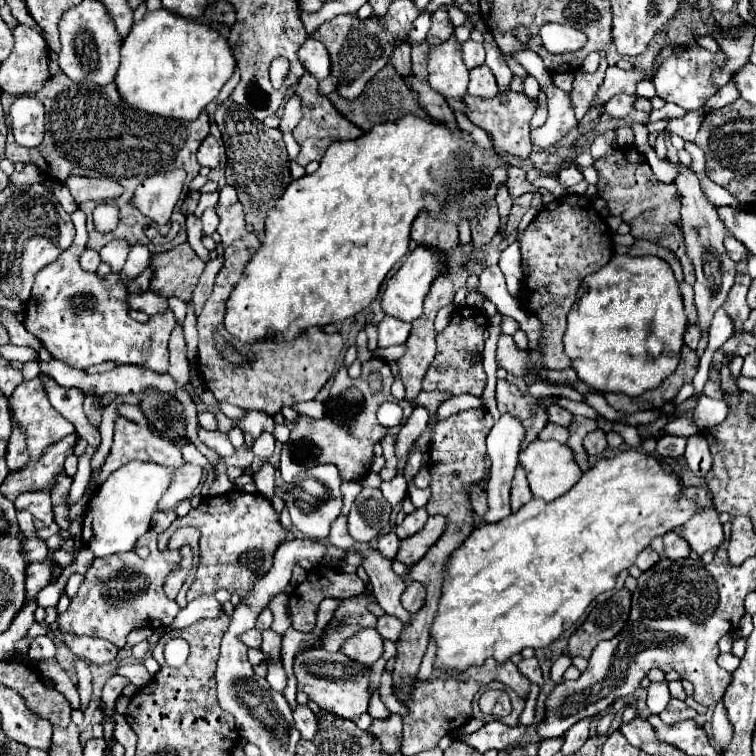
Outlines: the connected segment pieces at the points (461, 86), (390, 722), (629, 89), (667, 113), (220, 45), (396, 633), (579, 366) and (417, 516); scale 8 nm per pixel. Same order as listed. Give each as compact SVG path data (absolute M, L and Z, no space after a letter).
M454 36L428 54L428 82L442 96L460 100L468 88L468 68L462 62L462 46Z
M392 714L388 720L376 720L368 732L378 734L382 752L394 754L396 750L400 750L402 742L402 718L398 714Z
M610 66L606 70L606 78L600 86L600 90L596 92L594 100L592 100L592 106L602 106L604 102L608 102L612 96L620 94L620 92L626 92L626 94L636 94L636 82L644 80L642 72L640 70L620 70L618 66Z
M666 103L665 106L661 109L653 110L650 113L649 121L645 124L645 126L653 121L667 120L669 118L678 118L684 116L685 114L686 111L680 106L673 103Z
M158 8L134 24L126 36L114 82L122 100L136 110L166 118L196 120L232 78L234 68L236 56L232 46L218 30L200 20L184 20L176 12Z
M382 616L378 618L378 624L376 624L376 630L386 638L386 640L392 640L396 642L400 638L400 632L402 632L402 622L394 616Z
M612 256L598 272L584 278L580 298L568 312L568 328L564 334L564 350L572 360L572 368L580 380L600 392L622 392L640 396L642 392L660 386L680 360L688 318L684 314L682 294L672 268L658 256Z
M424 508L414 510L412 514L408 514L408 516L404 518L404 522L402 522L402 524L398 524L398 526L396 526L396 536L398 536L400 540L404 540L404 538L408 538L408 536L416 534L418 530L422 530L422 528L424 528L426 520L428 520L428 514L426 514L426 510L424 510Z

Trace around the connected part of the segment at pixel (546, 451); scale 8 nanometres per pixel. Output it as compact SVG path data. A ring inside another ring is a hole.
M534 440L532 444L528 444L526 448L520 450L520 466L526 472L532 494L538 496L538 498L544 498L546 502L552 502L558 496L562 496L564 492L568 492L582 476L582 470L574 460L572 450L566 444L560 444L560 442Z

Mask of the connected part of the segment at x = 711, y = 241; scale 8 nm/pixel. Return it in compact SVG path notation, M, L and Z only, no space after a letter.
M680 166L680 176L676 180L676 186L682 194L682 220L680 220L680 228L684 232L684 240L686 240L686 248L688 248L688 256L694 264L696 270L696 284L694 284L694 306L698 312L696 318L696 326L700 328L700 332L708 332L710 322L714 318L714 312L724 304L726 294L730 292L732 284L734 284L734 262L730 260L730 256L724 250L724 236L728 234L726 226L722 224L722 220L718 218L716 206L712 202L708 202L708 198L704 196L698 178L692 174L690 168Z

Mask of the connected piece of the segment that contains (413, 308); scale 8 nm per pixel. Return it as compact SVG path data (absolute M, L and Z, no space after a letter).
M472 244L468 246L458 246L454 250L454 254L450 258L442 256L440 252L432 250L432 248L424 248L424 246L418 246L408 258L406 262L400 266L400 270L388 280L388 288L382 296L382 310L386 316L394 316L402 322L414 322L420 314L422 314L422 304L424 304L424 298L430 290L430 284L432 280L436 278L438 272L442 270L450 270L450 272L456 272L460 268L464 268L466 260L470 258L472 254Z

